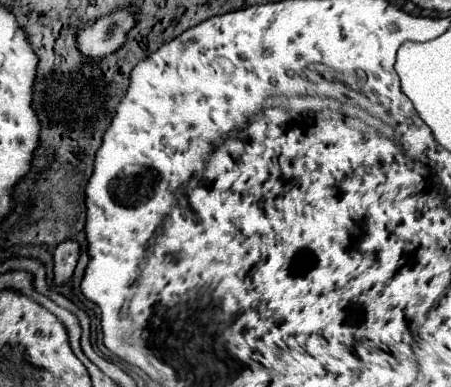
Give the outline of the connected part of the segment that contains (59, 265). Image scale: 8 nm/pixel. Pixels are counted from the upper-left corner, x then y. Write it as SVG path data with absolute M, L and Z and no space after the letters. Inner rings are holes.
M64 241L54 249L54 285L64 285L70 281L78 261L78 243Z

